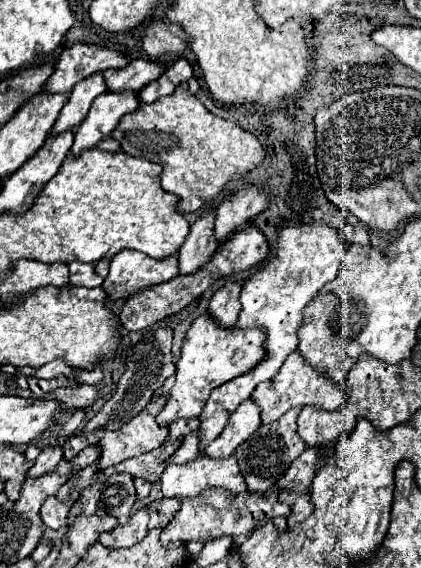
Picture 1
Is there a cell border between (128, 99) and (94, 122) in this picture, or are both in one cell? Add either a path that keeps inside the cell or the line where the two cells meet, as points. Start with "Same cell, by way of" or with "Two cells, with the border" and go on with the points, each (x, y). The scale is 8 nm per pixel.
Same cell, by way of (109, 116)

